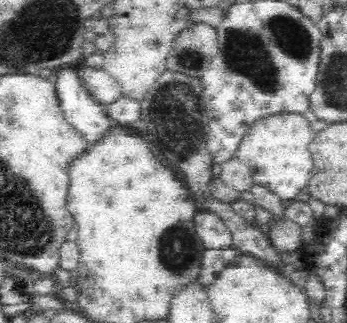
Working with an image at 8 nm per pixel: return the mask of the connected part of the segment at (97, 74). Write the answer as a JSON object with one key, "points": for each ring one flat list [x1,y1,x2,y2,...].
{"points":[[102,67,86,68,85,71,76,74,81,80,81,85,97,103,102,105,111,103,113,99,121,96,116,79,113,79]]}

